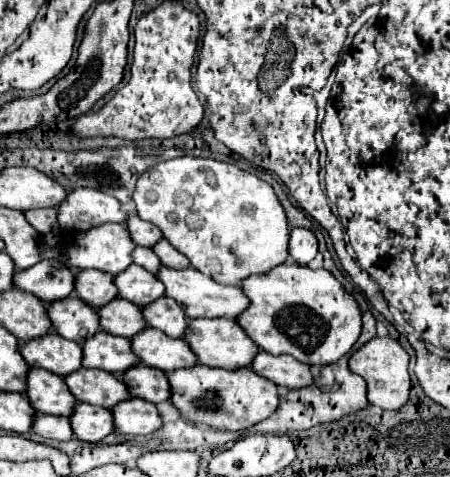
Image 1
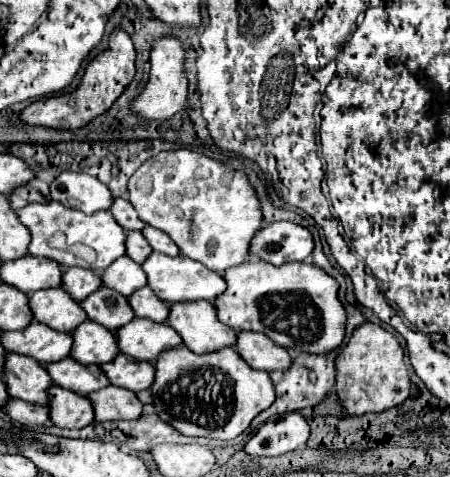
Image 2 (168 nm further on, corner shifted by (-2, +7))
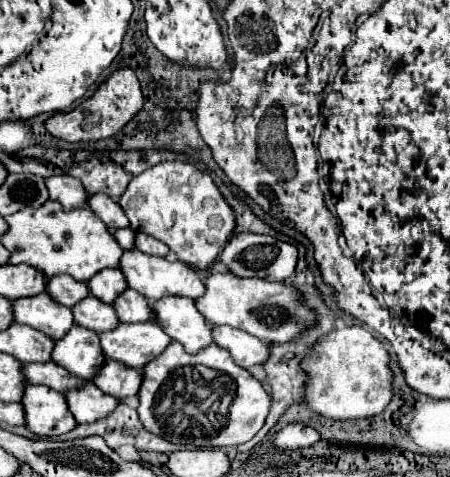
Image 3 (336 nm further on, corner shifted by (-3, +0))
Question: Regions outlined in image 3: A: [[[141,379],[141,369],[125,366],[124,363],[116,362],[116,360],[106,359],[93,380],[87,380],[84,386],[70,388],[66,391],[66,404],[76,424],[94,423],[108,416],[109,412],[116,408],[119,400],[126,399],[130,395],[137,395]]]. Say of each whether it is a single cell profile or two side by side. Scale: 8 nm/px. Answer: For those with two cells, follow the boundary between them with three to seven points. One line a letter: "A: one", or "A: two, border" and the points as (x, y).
A: two, border (93, 380), (102, 391), (118, 400)

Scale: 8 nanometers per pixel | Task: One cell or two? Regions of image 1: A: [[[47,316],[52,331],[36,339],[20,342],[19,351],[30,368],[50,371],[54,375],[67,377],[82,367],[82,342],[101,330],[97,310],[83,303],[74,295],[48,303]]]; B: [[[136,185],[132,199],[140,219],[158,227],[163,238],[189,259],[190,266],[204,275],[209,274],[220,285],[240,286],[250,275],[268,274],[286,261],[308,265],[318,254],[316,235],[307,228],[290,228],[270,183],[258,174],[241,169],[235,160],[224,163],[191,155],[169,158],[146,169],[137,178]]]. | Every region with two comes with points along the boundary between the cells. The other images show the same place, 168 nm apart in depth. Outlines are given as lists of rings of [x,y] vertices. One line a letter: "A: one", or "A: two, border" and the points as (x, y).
A: two, border (52, 331), (66, 338), (80, 343)
B: two, border (290, 228), (287, 247), (287, 257), (289, 260)

